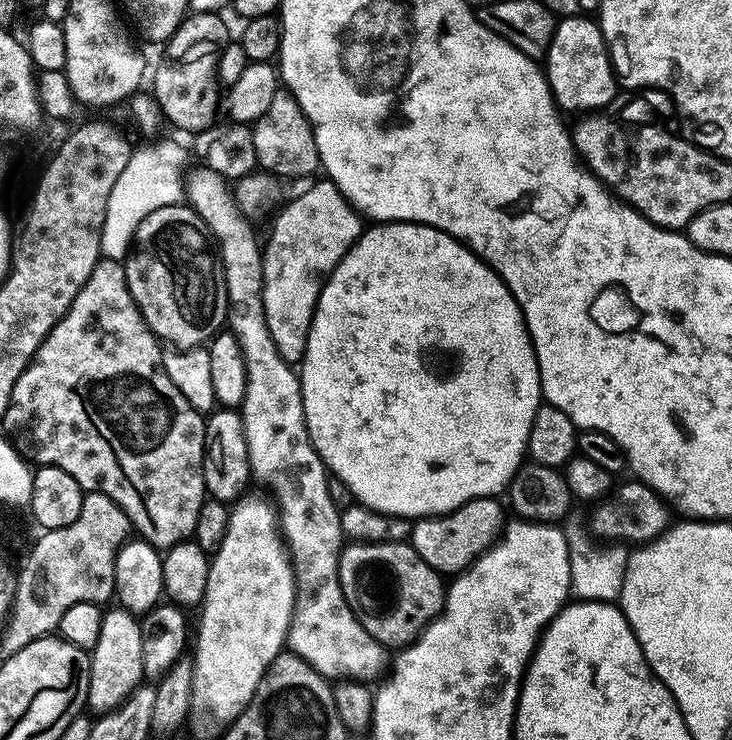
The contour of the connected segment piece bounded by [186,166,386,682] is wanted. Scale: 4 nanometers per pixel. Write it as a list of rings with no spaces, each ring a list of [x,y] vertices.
[[[200,166],[196,170],[194,168],[187,175],[186,200],[200,215],[202,222],[206,222],[206,226],[212,231],[212,237],[216,239],[216,247],[220,250],[220,261],[224,267],[228,295],[226,324],[238,338],[246,362],[246,394],[244,403],[240,405],[238,411],[244,423],[252,475],[258,480],[259,478],[265,480],[276,494],[274,502],[278,507],[280,531],[292,562],[292,572],[296,575],[296,609],[292,611],[292,625],[288,631],[287,647],[295,656],[303,658],[320,676],[349,678],[361,682],[371,681],[371,676],[379,677],[383,666],[385,669],[386,649],[374,637],[366,634],[362,622],[354,618],[354,610],[350,610],[342,594],[338,566],[340,549],[344,547],[346,537],[340,525],[341,509],[337,508],[336,503],[330,498],[330,490],[326,490],[330,473],[320,460],[320,455],[314,450],[310,442],[310,434],[306,430],[297,369],[287,364],[282,354],[278,354],[278,346],[274,346],[274,338],[270,336],[270,326],[266,324],[264,253],[261,241],[256,241],[256,232],[252,229],[253,221],[240,212],[229,181],[207,166]]]

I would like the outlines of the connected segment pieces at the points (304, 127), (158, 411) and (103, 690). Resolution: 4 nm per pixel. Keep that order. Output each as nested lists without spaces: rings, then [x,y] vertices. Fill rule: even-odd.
[[[277,90],[270,102],[270,107],[262,118],[251,125],[254,140],[254,154],[257,165],[263,171],[277,177],[312,176],[321,171],[318,146],[314,142],[312,123],[306,118],[302,106],[287,90]],[[315,172],[317,172],[315,174]]]
[[[101,258],[94,266],[94,274],[78,292],[78,298],[70,306],[68,313],[62,317],[50,330],[50,334],[38,346],[34,358],[28,364],[28,369],[14,382],[14,390],[10,394],[10,402],[6,406],[6,414],[2,417],[4,424],[3,435],[14,445],[17,452],[33,465],[49,464],[66,470],[72,475],[74,482],[82,486],[85,492],[101,492],[106,494],[126,514],[129,525],[134,529],[135,535],[141,540],[147,540],[157,550],[173,548],[175,544],[191,541],[196,534],[198,510],[202,510],[206,499],[204,491],[204,422],[205,417],[182,398],[178,386],[170,382],[164,369],[164,352],[161,341],[148,329],[148,324],[142,318],[138,306],[128,289],[124,265],[119,260],[106,260]]]
[[[109,607],[102,618],[102,631],[98,633],[98,642],[90,649],[90,659],[92,665],[87,707],[93,708],[93,713],[103,714],[121,704],[145,679],[139,619],[127,608]]]

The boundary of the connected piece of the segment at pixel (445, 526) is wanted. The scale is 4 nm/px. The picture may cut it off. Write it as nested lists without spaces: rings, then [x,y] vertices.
[[[496,498],[471,500],[445,516],[426,516],[412,525],[410,543],[422,562],[441,574],[459,574],[468,568],[496,543],[505,523],[506,515]]]

